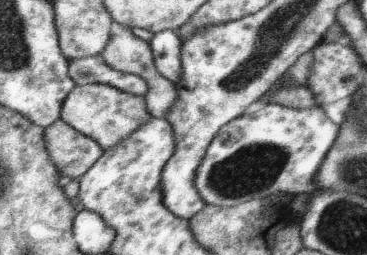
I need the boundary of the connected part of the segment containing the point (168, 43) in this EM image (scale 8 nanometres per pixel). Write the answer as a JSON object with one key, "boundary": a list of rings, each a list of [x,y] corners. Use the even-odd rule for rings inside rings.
{"boundary":[[[177,31],[154,33],[154,38],[148,43],[155,56],[156,69],[174,85],[182,78],[181,52],[183,41]]]}

